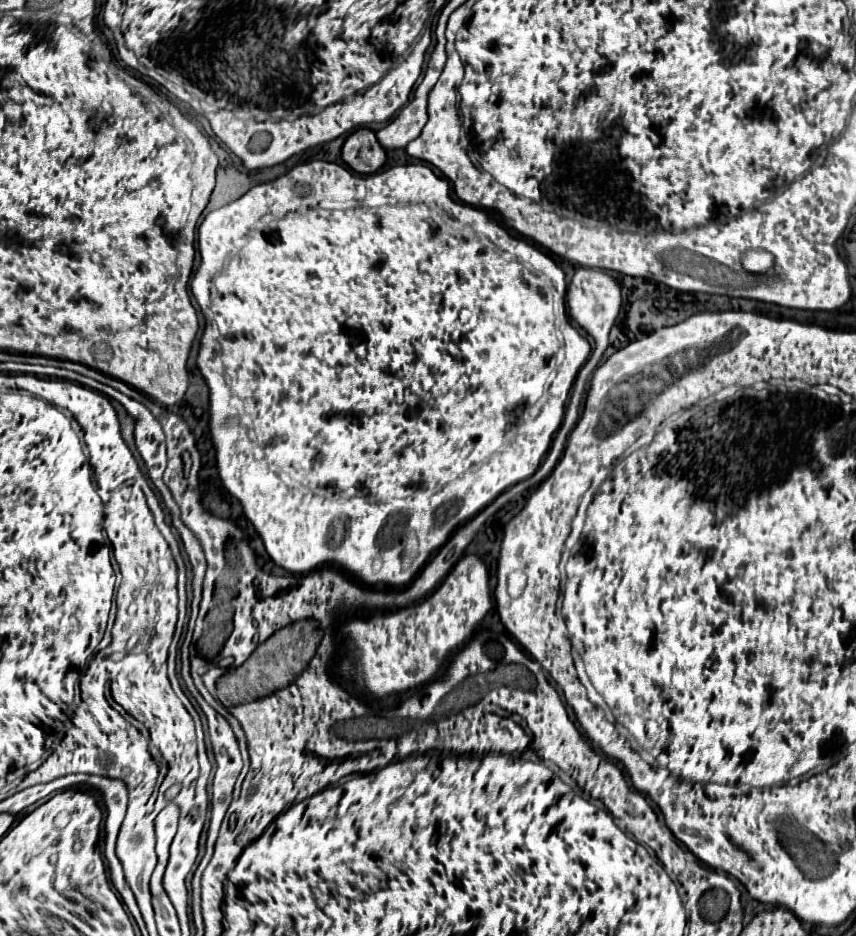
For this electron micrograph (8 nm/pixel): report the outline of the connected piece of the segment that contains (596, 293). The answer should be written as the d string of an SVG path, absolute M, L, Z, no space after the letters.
M577 268L575 270L575 276L568 286L567 290L567 309L571 314L571 318L587 330L587 334L591 334L595 338L595 350L591 354L591 358L587 360L587 364L581 368L581 372L577 374L577 380L573 384L573 394L571 394L571 402L567 406L567 412L565 414L573 414L573 428L579 420L579 408L581 408L581 402L583 402L583 396L587 392L587 382L593 374L593 370L597 368L603 352L607 350L609 346L609 330L621 310L621 288L619 288L619 282L609 276L607 272L603 270L591 270L591 268Z

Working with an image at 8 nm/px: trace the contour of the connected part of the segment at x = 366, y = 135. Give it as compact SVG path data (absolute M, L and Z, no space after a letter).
M369 128L355 130L343 144L343 160L359 174L373 174L387 162L385 148Z

